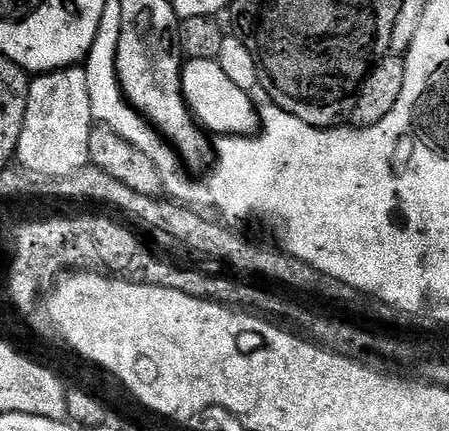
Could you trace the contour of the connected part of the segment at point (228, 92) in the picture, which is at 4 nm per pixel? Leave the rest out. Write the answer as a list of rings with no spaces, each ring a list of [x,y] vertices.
[[[188,59],[181,68],[181,91],[185,103],[194,118],[210,133],[219,137],[226,135],[252,136],[260,128],[260,112],[252,103],[250,92],[245,91],[227,78],[217,60]]]

